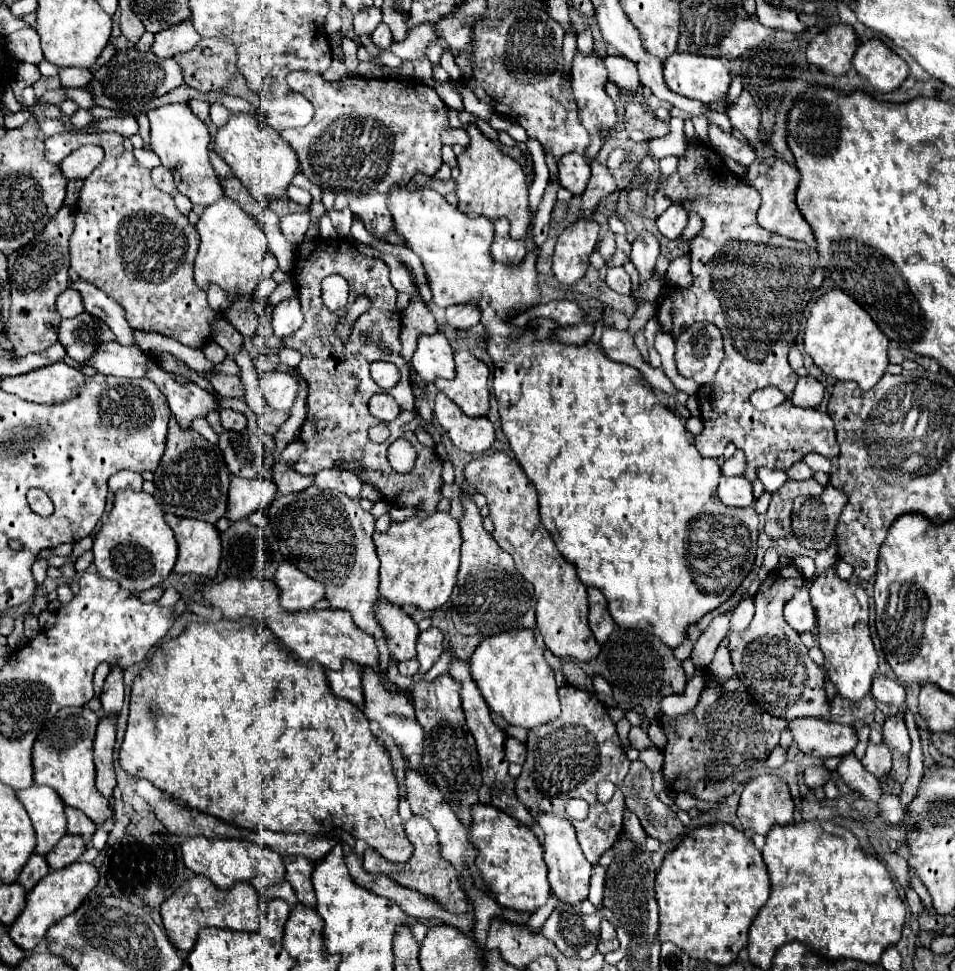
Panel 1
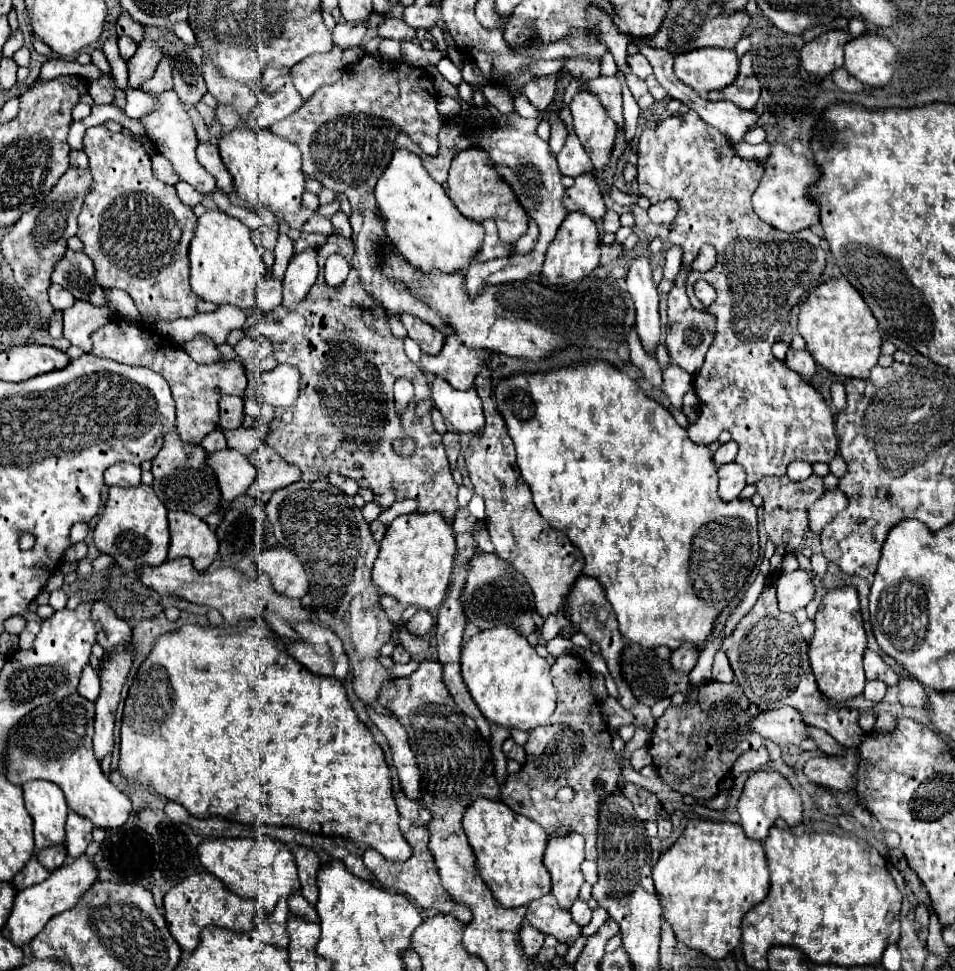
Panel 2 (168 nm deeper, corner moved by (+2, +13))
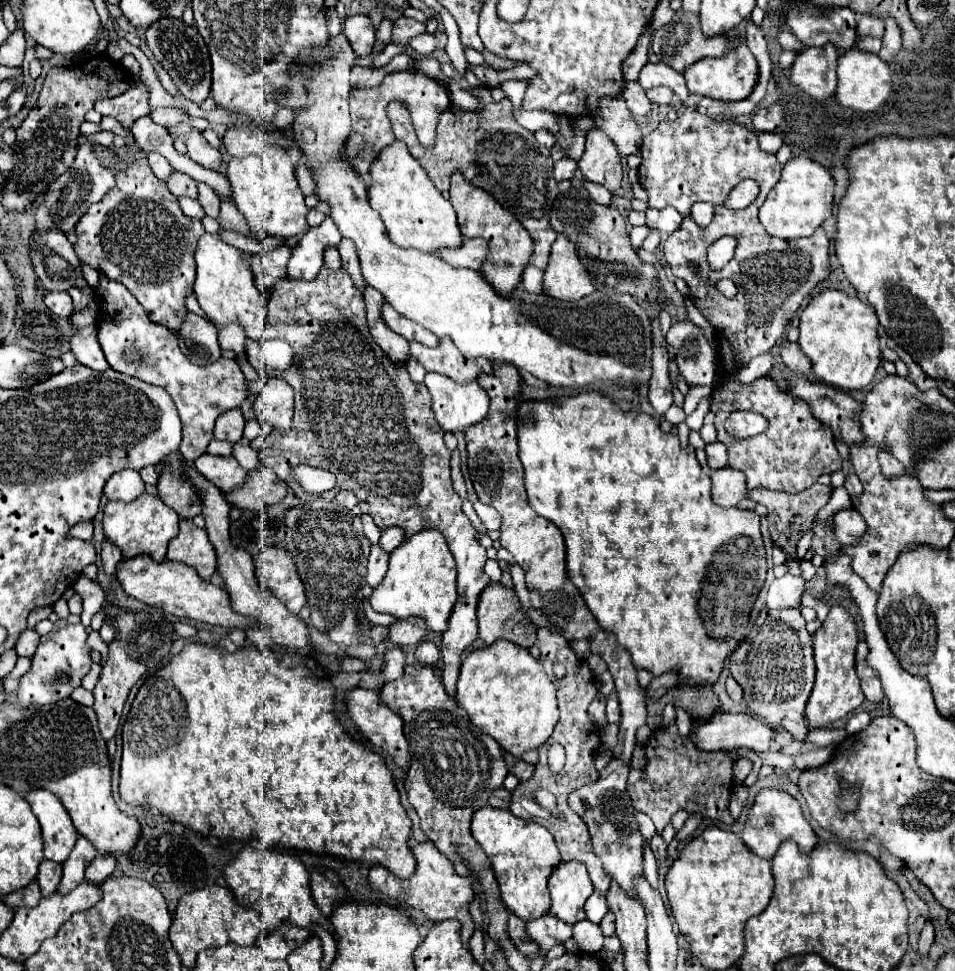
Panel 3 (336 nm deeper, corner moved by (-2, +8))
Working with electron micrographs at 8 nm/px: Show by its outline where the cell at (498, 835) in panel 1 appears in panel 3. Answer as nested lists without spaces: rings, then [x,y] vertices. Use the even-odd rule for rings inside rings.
[[[484,807],[472,817],[472,835],[492,861],[504,905],[522,921],[530,921],[548,913],[548,877],[562,863],[554,837],[548,833],[548,829],[538,823],[528,823],[520,817],[514,817],[510,811]]]

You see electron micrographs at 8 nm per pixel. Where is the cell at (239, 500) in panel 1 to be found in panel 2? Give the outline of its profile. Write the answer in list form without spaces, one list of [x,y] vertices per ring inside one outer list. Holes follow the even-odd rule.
[[[226,448],[220,452],[212,452],[208,456],[208,464],[212,464],[216,472],[220,492],[226,504],[244,494],[250,488],[252,480],[256,480],[256,468],[238,450]]]

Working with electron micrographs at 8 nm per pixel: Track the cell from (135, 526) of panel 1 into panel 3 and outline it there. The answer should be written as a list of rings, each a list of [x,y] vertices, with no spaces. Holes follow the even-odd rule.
[[[142,493],[138,499],[130,503],[122,501],[108,501],[104,507],[104,535],[114,545],[120,547],[124,557],[136,557],[140,553],[150,555],[154,561],[166,559],[166,547],[168,541],[178,533],[178,517],[168,509],[160,497],[152,497],[148,493]]]

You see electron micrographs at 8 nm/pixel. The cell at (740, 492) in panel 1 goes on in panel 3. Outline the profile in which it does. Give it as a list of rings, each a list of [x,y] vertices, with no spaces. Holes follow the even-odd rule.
[[[724,467],[712,471],[712,499],[720,507],[736,507],[748,493],[746,477],[738,469]]]

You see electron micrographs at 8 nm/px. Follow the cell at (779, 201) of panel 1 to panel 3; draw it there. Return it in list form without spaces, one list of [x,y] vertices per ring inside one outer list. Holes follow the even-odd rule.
[[[794,157],[782,169],[782,179],[776,183],[768,199],[760,207],[760,223],[768,235],[778,239],[798,239],[810,237],[830,215],[834,207],[834,177],[820,163]]]

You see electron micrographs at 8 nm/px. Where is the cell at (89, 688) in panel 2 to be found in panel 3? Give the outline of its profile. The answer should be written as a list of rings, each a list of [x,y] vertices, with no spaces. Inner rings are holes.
[[[78,687],[78,689],[74,689],[70,697],[72,697],[74,701],[82,703],[82,705],[88,705],[88,707],[92,707],[92,703],[94,703],[94,695],[92,695],[92,691],[86,691],[84,687]]]

